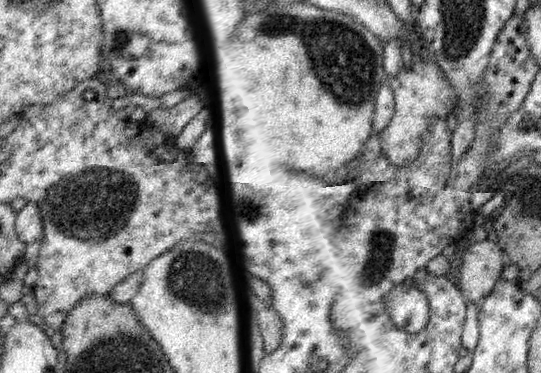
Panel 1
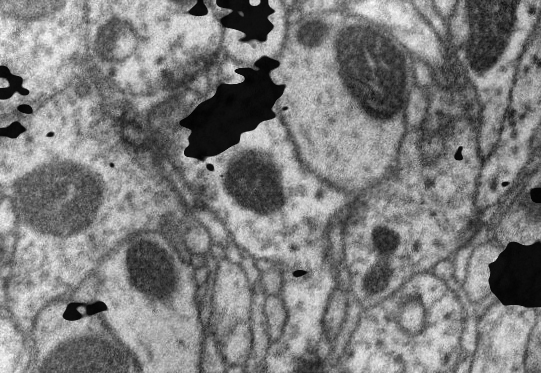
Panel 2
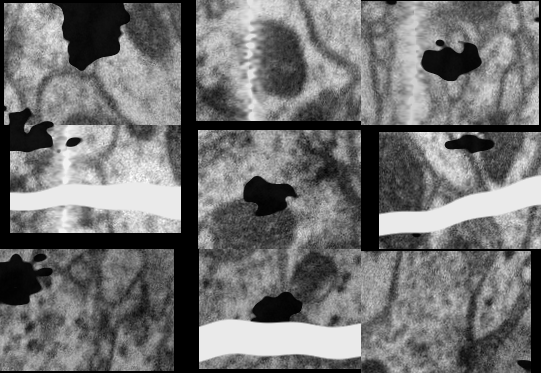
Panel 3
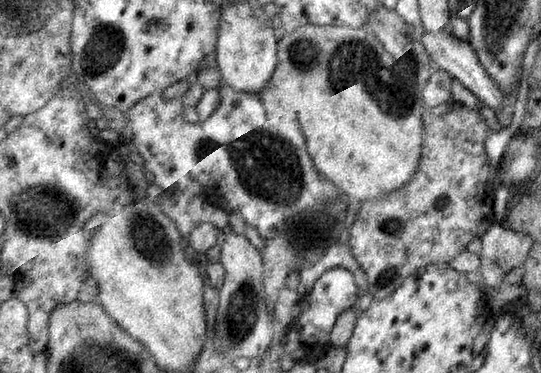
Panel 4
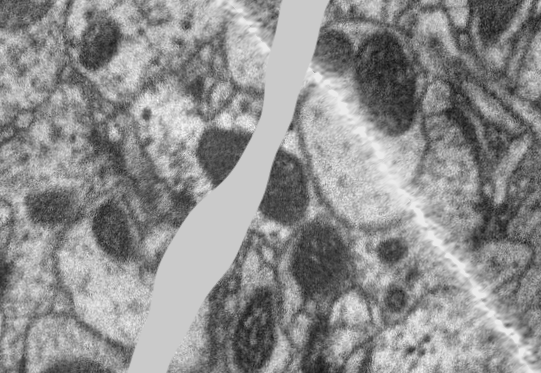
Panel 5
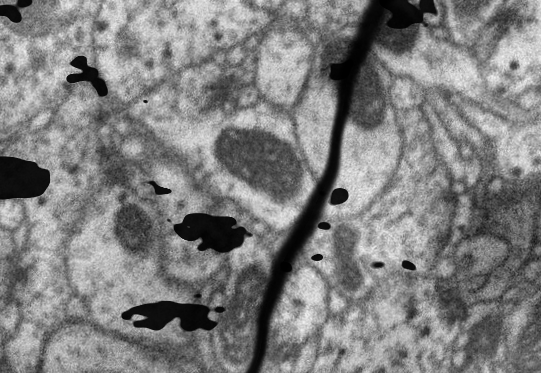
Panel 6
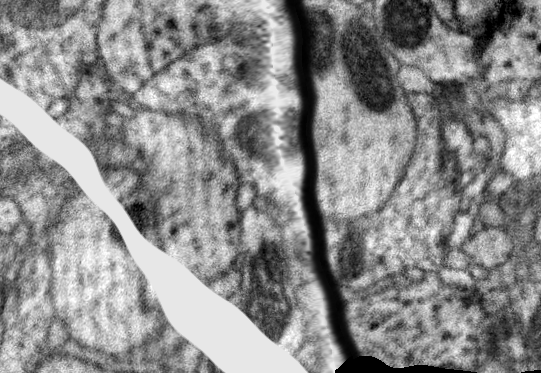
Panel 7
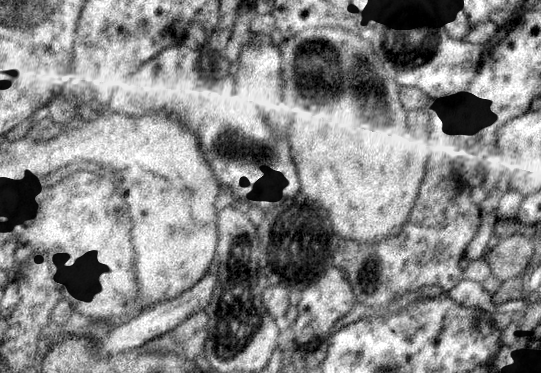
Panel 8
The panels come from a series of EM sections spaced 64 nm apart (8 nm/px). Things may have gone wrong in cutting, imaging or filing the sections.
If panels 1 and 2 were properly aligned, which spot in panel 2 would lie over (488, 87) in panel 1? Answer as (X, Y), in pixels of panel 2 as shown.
(516, 94)

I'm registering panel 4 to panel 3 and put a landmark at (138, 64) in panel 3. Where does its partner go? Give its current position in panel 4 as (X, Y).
(146, 282)

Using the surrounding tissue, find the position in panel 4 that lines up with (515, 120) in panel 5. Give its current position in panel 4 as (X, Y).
(518, 111)

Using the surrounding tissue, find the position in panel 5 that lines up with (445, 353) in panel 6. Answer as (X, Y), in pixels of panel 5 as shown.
(484, 371)

